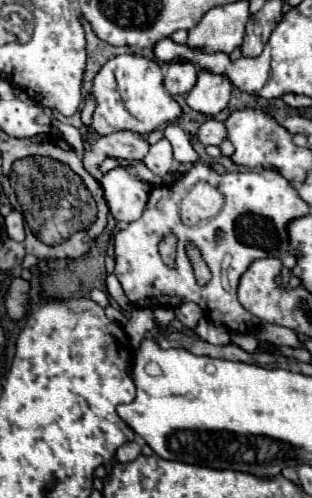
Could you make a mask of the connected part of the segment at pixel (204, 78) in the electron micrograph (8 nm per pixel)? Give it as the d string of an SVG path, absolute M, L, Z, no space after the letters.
M197 72L197 82L191 88L191 92L185 96L187 104L205 114L205 116L217 116L231 98L233 84L229 76L213 74L213 72Z

